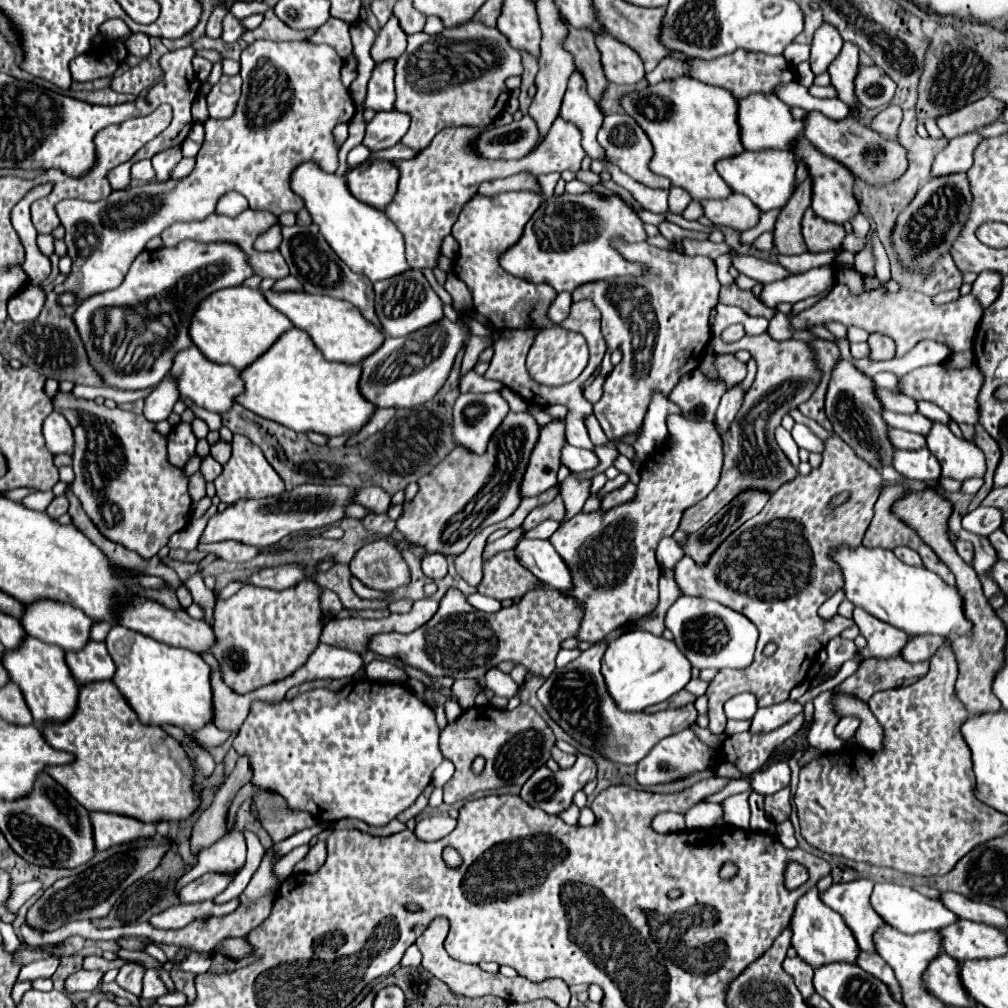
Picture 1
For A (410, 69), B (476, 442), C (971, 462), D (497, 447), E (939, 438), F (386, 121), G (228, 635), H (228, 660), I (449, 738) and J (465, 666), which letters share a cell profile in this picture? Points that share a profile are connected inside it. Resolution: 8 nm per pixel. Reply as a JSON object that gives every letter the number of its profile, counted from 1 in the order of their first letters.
{"A":1,"B":2,"C":3,"D":4,"E":3,"F":5,"G":6,"H":6,"I":7,"J":8}

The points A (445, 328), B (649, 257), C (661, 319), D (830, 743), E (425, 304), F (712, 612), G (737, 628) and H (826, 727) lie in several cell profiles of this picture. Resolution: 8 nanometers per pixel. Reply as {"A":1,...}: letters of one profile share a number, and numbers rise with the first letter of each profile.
{"A":1,"B":2,"C":2,"D":3,"E":4,"F":5,"G":5,"H":3}

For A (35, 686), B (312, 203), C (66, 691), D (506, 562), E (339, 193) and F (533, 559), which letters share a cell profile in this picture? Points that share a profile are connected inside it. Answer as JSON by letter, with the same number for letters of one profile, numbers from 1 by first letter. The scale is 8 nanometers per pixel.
{"A":1,"B":2,"C":1,"D":3,"E":2,"F":4}

